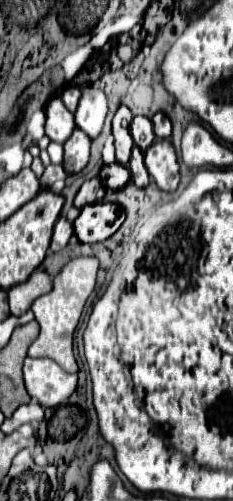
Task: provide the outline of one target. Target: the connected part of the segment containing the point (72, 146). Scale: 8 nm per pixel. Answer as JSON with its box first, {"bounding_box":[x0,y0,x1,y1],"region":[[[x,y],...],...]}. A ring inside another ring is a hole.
{"bounding_box":[64,127,92,173],"region":[[[78,127],[70,135],[70,139],[64,143],[64,169],[66,173],[80,173],[90,157],[90,143],[92,139],[84,135]]]}

